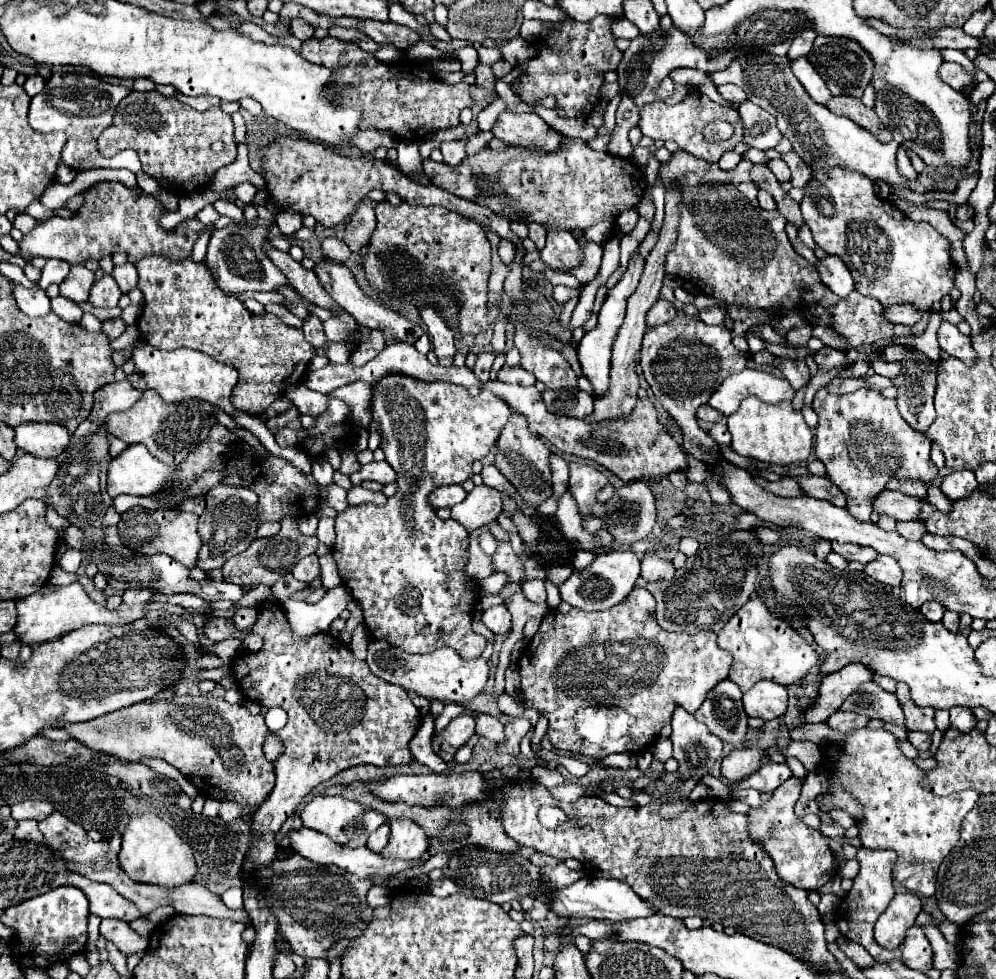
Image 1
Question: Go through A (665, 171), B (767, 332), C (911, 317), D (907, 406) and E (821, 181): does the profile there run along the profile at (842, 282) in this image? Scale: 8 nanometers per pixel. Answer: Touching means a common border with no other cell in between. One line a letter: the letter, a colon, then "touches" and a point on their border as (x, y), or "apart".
A: touches (828, 287)
B: apart
C: apart
D: apart
E: touches (846, 265)

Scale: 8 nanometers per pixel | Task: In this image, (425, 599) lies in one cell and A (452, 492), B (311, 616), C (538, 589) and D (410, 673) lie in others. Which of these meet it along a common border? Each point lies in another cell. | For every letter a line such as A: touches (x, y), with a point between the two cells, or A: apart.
A: touches (437, 487)
B: touches (349, 590)
C: apart
D: touches (428, 652)

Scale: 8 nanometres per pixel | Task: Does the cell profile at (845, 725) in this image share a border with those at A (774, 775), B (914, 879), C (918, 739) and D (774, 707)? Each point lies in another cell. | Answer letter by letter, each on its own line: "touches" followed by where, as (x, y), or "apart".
A: apart
B: touches (857, 729)
C: apart
D: apart

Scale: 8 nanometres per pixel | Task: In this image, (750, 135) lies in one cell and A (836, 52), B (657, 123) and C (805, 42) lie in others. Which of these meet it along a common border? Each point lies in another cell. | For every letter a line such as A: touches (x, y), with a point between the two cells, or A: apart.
A: apart
B: touches (741, 124)
C: apart

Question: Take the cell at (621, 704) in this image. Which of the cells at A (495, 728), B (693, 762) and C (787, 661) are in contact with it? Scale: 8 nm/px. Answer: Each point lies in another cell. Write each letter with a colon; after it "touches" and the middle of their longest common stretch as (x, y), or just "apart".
A: apart
B: touches (682, 707)
C: touches (725, 650)

